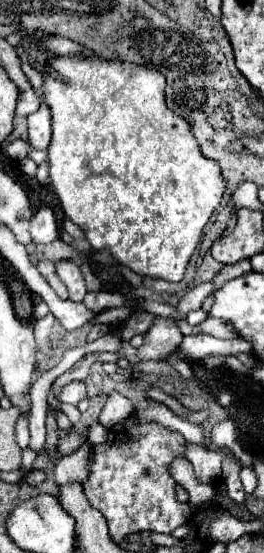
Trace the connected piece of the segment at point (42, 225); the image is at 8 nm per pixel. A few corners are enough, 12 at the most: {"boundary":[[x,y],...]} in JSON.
{"boundary":[[44,206],[30,224],[34,244],[58,236],[52,208]]}

